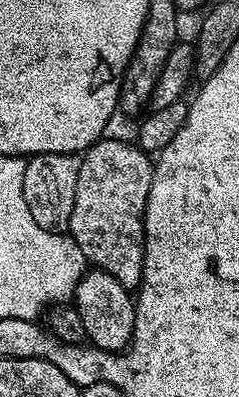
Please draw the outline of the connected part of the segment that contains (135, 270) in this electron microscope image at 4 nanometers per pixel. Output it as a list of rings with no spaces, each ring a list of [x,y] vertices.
[[[101,137],[83,152],[78,169],[78,189],[74,192],[74,213],[70,213],[67,234],[81,256],[93,268],[110,273],[118,285],[129,289],[139,288],[144,269],[144,210],[150,197],[154,163],[135,142],[123,143],[120,139]]]

